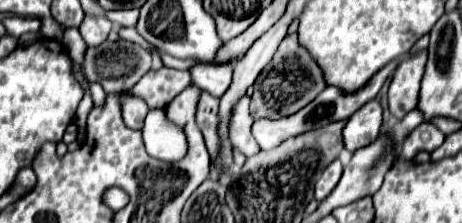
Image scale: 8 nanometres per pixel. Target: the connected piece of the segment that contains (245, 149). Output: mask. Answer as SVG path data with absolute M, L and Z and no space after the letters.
M241 98L233 110L229 136L231 136L231 144L245 156L253 156L261 152L259 144L251 136L251 124L253 124L253 118L249 114L249 98Z

